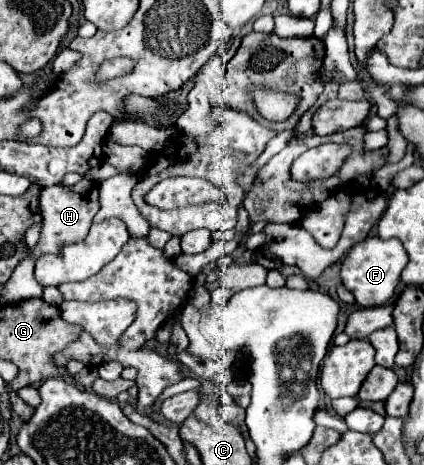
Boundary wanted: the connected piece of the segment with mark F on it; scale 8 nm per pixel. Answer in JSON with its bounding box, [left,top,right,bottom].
[342,236,408,308]

